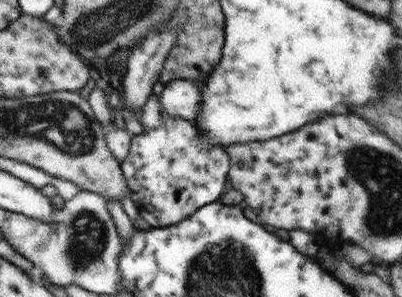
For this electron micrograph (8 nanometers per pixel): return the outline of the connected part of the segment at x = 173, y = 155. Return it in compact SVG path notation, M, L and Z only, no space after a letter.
M153 91L141 110L140 122L144 131L132 137L129 154L121 166L129 184L131 198L141 218L152 227L170 227L183 222L199 208L216 202L225 190L225 174L230 172L230 156L227 156L226 148L211 146L209 140L203 134L199 134L199 128L193 121L167 116L159 104L159 96Z

